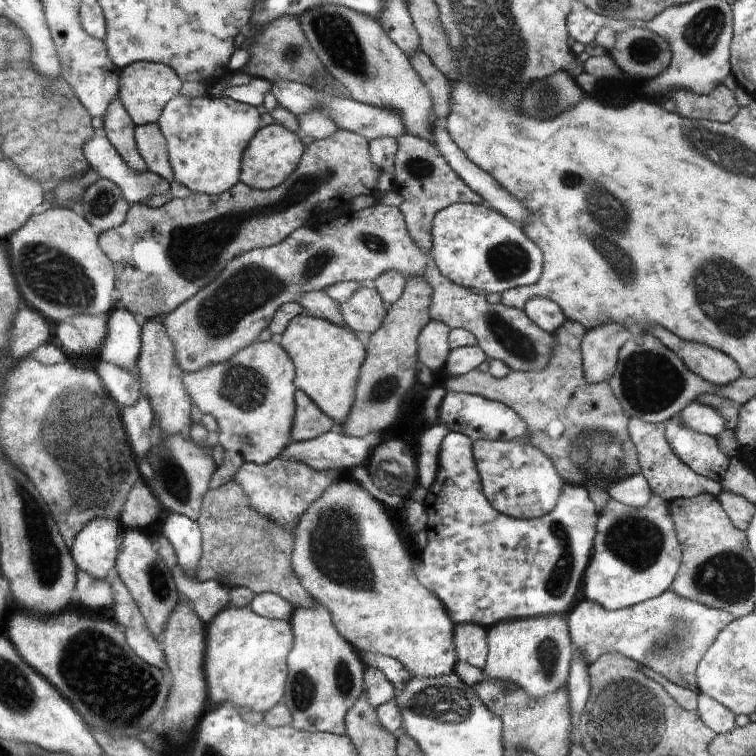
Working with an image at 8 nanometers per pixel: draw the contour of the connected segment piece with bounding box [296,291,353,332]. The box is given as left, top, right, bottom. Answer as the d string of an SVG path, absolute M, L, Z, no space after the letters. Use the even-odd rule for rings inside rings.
M324 291L303 294L296 303L302 305L303 310L308 315L326 319L353 332L341 315L341 303L332 300Z

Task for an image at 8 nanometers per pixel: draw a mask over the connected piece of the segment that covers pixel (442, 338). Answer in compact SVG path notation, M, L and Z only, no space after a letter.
M432 319L424 325L417 338L419 361L432 372L444 368L451 354L450 334L452 328L440 321Z

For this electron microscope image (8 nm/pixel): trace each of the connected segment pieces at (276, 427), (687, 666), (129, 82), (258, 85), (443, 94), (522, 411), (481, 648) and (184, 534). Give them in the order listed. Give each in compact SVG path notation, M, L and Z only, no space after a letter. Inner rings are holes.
M274 338L270 341L258 341L239 350L229 361L210 365L194 373L184 373L183 383L188 394L203 414L211 414L217 420L219 442L224 448L224 460L210 477L208 489L215 489L233 479L238 469L245 462L263 465L268 461L280 457L280 453L292 444L291 430L294 424L294 366L291 355L284 350L279 341Z
M670 589L659 597L617 611L606 610L599 603L585 600L567 615L574 650L580 651L587 663L588 659L595 661L606 653L620 653L652 668L670 682L695 692L698 692L695 673L698 663L718 633L734 619L725 610L688 600Z
M135 62L122 69L119 74L119 98L136 125L158 122L167 102L174 96L178 97L180 88L182 82L179 75L176 76L176 72L166 64Z
M244 77L231 84L223 83L223 80L214 85L211 91L220 97L230 97L236 102L243 102L256 108L263 104L266 93L271 91L271 84L264 79Z
M420 48L420 52L411 54L410 61L427 85L433 100L435 116L440 120L444 120L451 110L454 84L450 82L447 75L439 67L434 65L422 48Z
M565 320L562 328L554 332L557 347L549 365L543 371L511 370L504 378L497 379L488 371L474 369L463 375L448 373L443 381L446 391L480 395L504 403L520 415L528 425L532 444L552 459L555 469L559 471L564 481L584 486L598 485L607 490L607 486L620 475L637 473L641 468L637 457L638 450L627 429L630 418L625 415L611 383L609 381L588 382L583 374L582 342L586 332L587 328L579 322Z
M458 624L454 631L456 654L459 654L459 659L482 669L486 665L487 654L490 652L487 630L476 624Z
M164 513L164 528L159 532L172 543L180 565L189 577L198 579L198 562L203 554L202 528L199 523L185 514Z

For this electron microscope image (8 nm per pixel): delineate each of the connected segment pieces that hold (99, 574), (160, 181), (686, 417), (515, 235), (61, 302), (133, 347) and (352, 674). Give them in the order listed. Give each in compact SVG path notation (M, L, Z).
M95 518L76 536L72 558L85 573L100 580L115 567L126 529L119 520Z
M97 132L92 140L84 145L83 153L91 168L102 178L115 182L128 202L147 202L154 194L170 191L170 183L165 178L150 170L145 173L136 172L128 166L119 151L101 132Z
M694 401L678 414L683 423L696 432L719 437L727 428L725 416L713 406Z
M454 203L446 208L439 210L438 213L435 214L434 224L431 226L431 235L432 235L432 245L431 254L436 262L436 266L438 266L440 272L446 275L452 282L456 282L463 287L468 287L471 290L477 290L481 293L488 294L492 292L506 292L509 288L514 288L516 286L524 286L529 284L534 284L539 281L539 278L543 274L543 251L539 249L539 246L536 246L535 242L532 242L531 239L527 237L522 227L518 224L509 220L503 214L500 214L494 208L491 208L487 204L472 204L472 203Z
M47 206L35 214L28 224L10 236L12 248L11 265L24 298L52 322L70 322L74 314L106 314L114 306L115 263L99 245L99 232L72 208Z
M117 307L112 311L107 322L107 335L104 347L101 348L101 360L135 371L136 360L141 351L142 328L136 321L136 316L126 307Z
M315 600L315 605L308 608L295 607L288 621L294 631L295 645L287 656L289 680L287 681L287 692L284 693L283 698L294 719L291 726L309 733L346 734L346 714L366 689L363 682L366 666L359 652L351 645L351 642L348 642L348 639L339 633L332 618L331 610L321 602Z

